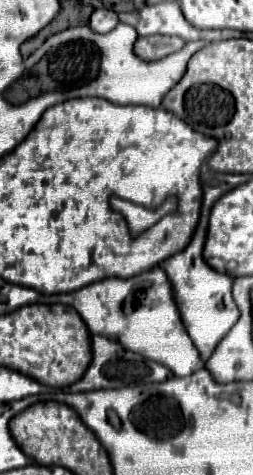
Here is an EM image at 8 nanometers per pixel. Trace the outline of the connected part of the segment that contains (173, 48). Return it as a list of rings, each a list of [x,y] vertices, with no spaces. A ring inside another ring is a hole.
[[[140,36],[134,44],[134,52],[142,58],[142,60],[158,60],[164,58],[172,52],[178,52],[186,42],[178,36]]]

